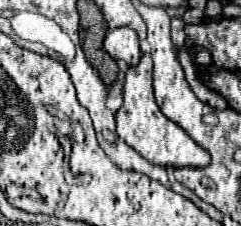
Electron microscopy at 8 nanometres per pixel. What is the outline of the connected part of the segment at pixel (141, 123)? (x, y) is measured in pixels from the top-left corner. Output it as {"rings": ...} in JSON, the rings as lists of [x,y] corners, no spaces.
{"rings":[[[143,55],[137,67],[131,67],[125,75],[125,103],[117,111],[117,135],[139,151],[147,161],[161,167],[207,167],[211,163],[211,155],[199,147],[177,123],[169,121],[155,103],[153,97],[153,61],[151,55]]]}

